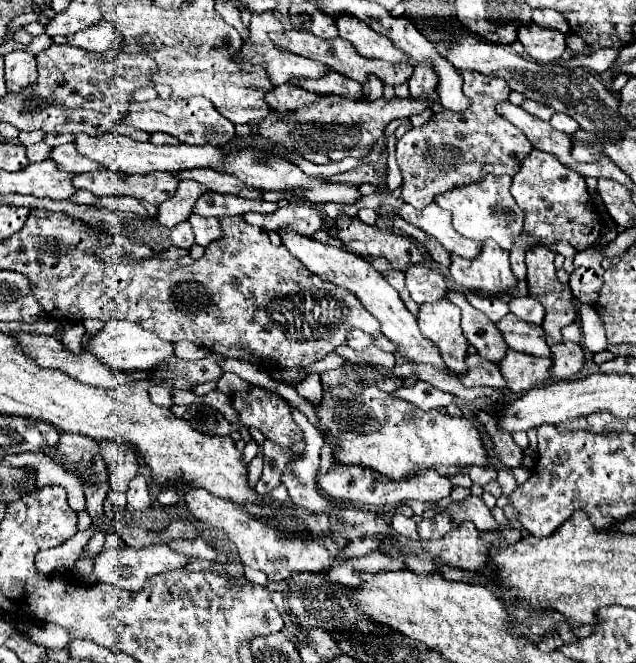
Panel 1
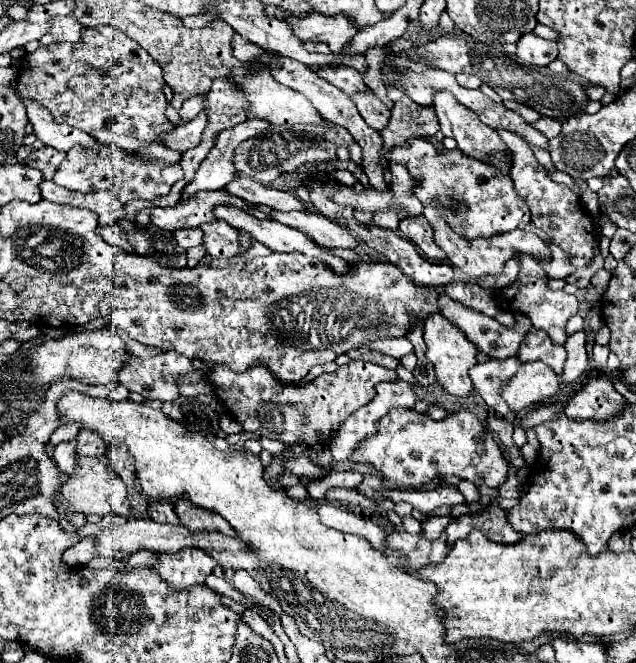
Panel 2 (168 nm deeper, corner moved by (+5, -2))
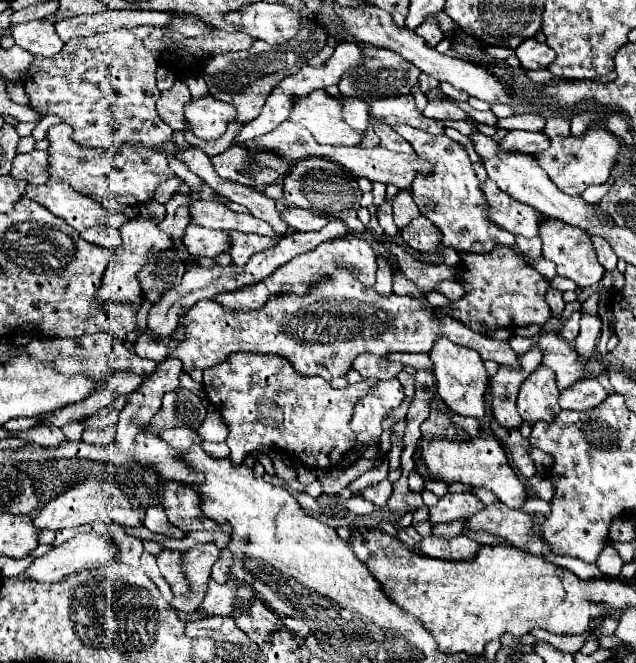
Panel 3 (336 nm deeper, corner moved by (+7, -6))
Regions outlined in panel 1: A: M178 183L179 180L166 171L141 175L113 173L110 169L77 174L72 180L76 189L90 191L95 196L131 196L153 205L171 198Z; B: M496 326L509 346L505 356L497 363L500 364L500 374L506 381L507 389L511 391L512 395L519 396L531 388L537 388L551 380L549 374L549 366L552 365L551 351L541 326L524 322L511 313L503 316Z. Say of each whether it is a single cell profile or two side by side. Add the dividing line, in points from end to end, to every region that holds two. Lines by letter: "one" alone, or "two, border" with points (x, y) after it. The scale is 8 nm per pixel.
A: one
B: two, border (509, 349), (532, 353), (536, 356), (550, 357)

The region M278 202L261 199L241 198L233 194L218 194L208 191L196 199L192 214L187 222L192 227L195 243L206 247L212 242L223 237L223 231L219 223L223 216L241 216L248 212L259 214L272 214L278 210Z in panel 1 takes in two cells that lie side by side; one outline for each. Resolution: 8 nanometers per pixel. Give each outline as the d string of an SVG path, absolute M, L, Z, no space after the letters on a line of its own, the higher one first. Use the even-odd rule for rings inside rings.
M208 191L196 199L192 213L200 217L241 216L248 212L259 212L259 214L272 214L278 210L278 202L261 199L241 198L233 194L218 194Z
M192 213L188 216L187 222L189 222L192 227L195 243L200 246L209 246L212 242L218 240L218 238L223 237L223 231L221 231L219 218L205 218Z

